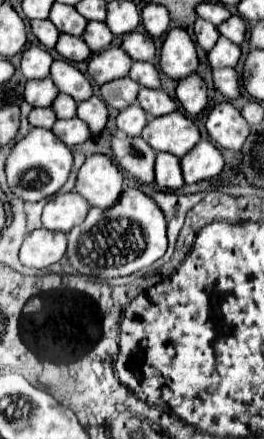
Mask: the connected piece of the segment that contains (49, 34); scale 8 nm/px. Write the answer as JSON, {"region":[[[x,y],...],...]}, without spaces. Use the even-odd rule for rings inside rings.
{"region":[[[30,21],[30,27],[32,27],[32,33],[36,35],[36,39],[46,47],[46,49],[52,49],[58,41],[58,29],[48,21]]]}

